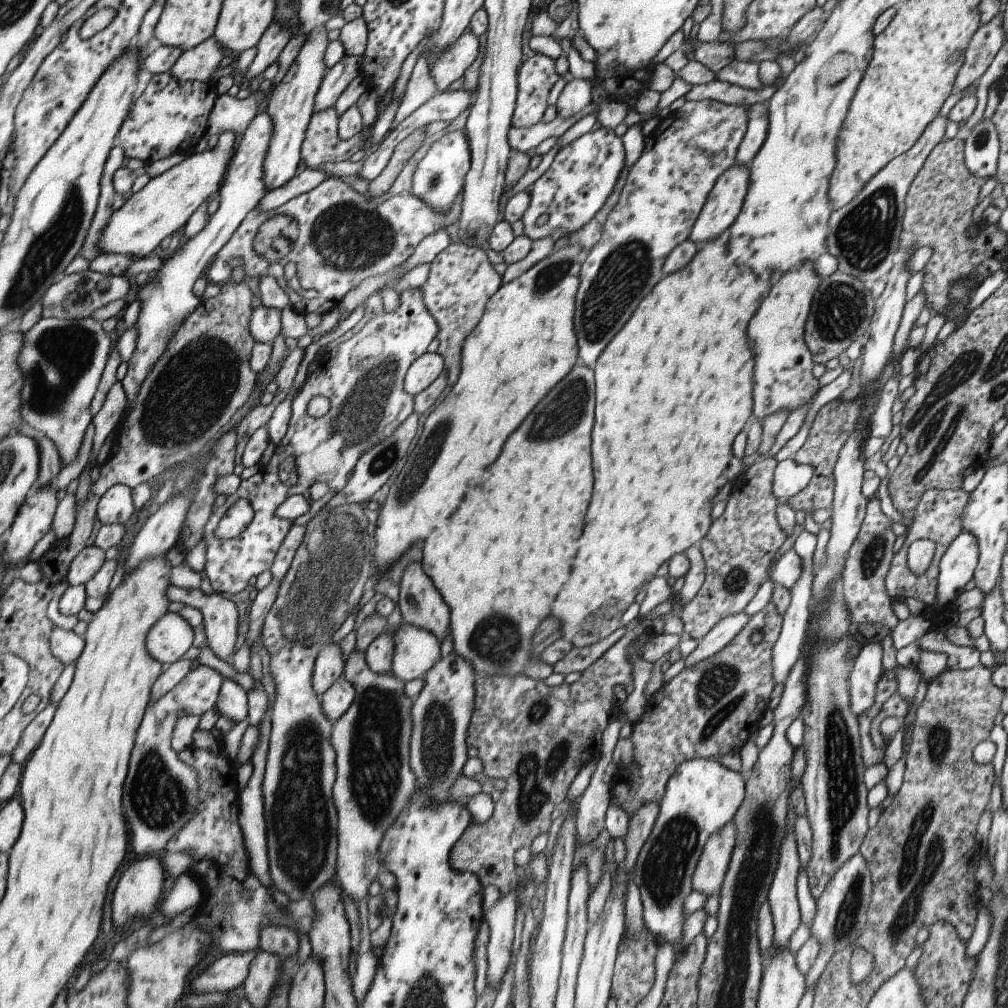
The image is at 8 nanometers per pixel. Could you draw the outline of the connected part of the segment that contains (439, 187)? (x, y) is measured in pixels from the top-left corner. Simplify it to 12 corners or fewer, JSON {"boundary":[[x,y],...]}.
{"boundary":[[463,131],[416,164],[410,194],[445,214],[470,165]]}

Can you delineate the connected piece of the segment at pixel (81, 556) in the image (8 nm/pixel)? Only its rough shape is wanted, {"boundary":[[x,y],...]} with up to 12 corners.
{"boundary":[[84,546],[69,563],[70,586],[84,585],[103,564],[104,551]]}

